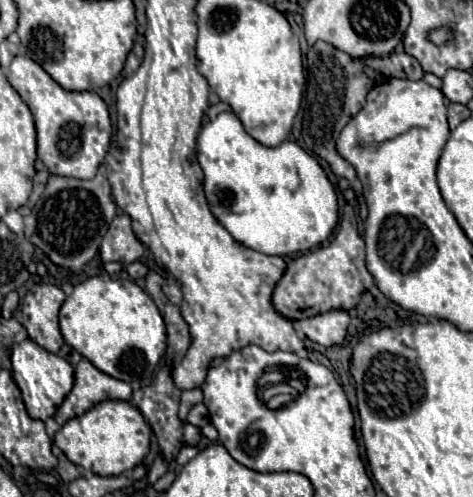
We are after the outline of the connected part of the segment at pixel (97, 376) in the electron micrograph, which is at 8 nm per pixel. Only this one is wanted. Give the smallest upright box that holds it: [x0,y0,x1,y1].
[53,360,131,424]

